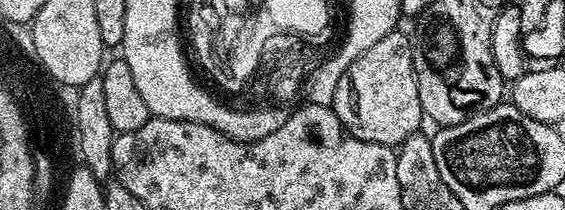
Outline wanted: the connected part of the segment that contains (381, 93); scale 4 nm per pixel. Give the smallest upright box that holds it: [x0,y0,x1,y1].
[334,30,425,146]

